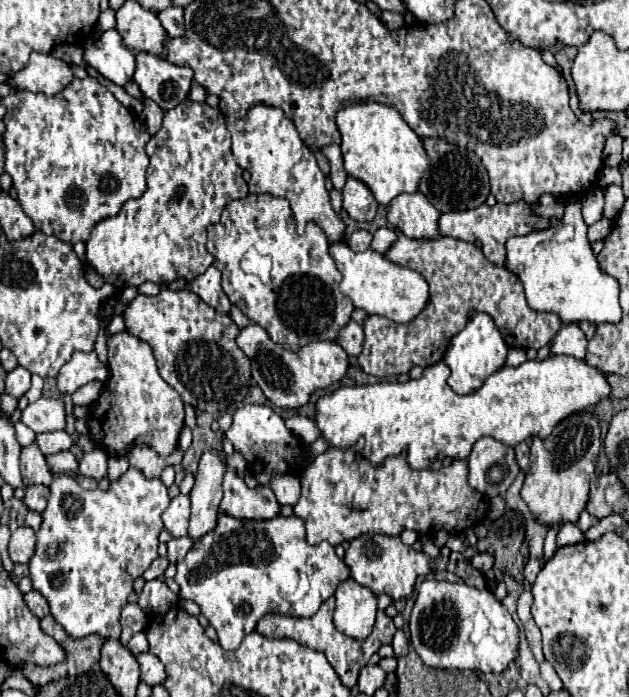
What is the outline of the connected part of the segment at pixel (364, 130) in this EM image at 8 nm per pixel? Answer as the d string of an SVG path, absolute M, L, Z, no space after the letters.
M379 102L351 104L339 110L337 126L341 132L341 152L347 174L363 180L379 204L389 204L395 196L417 190L419 180L429 166L429 156L421 138L393 106Z

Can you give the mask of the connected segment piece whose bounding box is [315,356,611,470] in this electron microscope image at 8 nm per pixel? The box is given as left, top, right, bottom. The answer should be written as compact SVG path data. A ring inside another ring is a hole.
M549 356L545 360L525 360L521 366L503 366L491 374L477 392L465 396L459 396L451 390L447 384L449 374L451 372L447 364L437 362L433 366L427 366L419 380L409 380L405 384L385 380L369 386L343 386L333 394L319 398L315 406L315 424L333 448L349 448L357 442L357 438L363 436L363 456L375 466L379 466L387 456L399 456L407 448L407 462L411 468L419 470L429 468L439 458L441 446L443 456L465 460L471 452L471 446L483 436L491 436L511 448L533 436L547 438L563 418L581 412L587 406L595 406L601 398L607 398L611 394L607 376L589 366L585 360L577 360L573 356Z

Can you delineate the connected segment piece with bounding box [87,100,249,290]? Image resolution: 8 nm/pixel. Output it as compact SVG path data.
M183 100L173 110L167 110L161 130L151 136L145 150L151 160L147 168L147 190L143 196L127 200L117 216L95 224L91 238L87 240L87 262L105 282L119 290L139 286L143 282L169 284L179 278L191 284L215 262L215 256L205 248L207 226L219 220L229 202L249 194L247 182L243 180L243 170L237 166L231 152L231 134L225 124L225 114L219 108L211 108L207 102Z

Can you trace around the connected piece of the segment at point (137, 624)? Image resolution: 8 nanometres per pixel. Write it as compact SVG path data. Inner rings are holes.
M127 604L121 610L121 626L123 626L123 632L121 632L119 642L123 646L127 646L127 642L131 640L131 636L135 632L141 632L143 630L143 622L145 622L145 612L137 604Z

